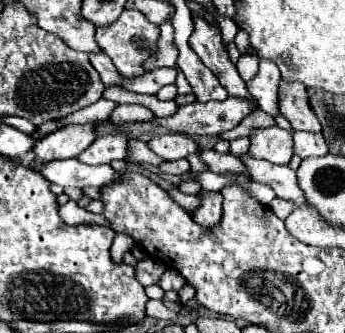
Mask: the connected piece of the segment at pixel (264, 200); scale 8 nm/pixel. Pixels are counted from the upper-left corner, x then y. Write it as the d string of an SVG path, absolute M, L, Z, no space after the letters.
M250 180L250 182L242 184L242 188L244 188L252 198L256 198L260 204L264 204L264 206L268 206L268 204L276 198L276 194L274 194L274 190L272 190L270 186L264 186L264 184L256 182L256 180Z

